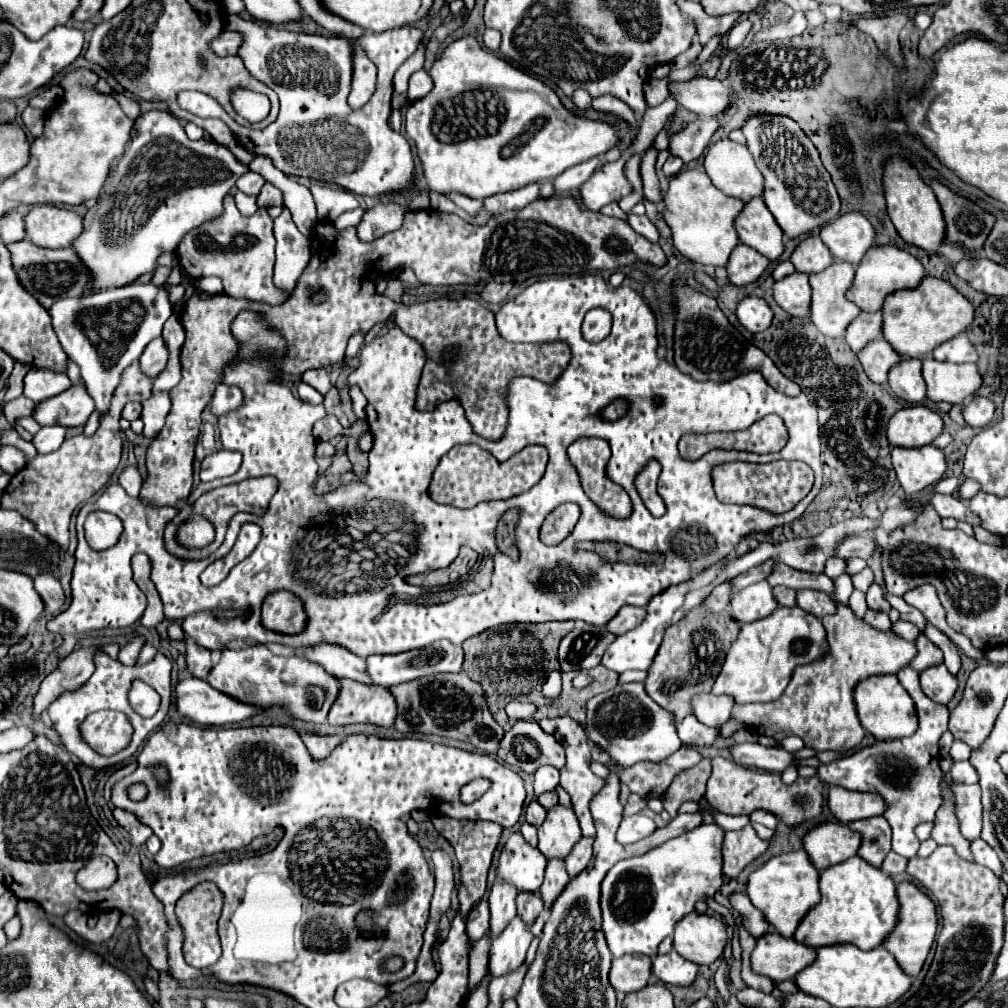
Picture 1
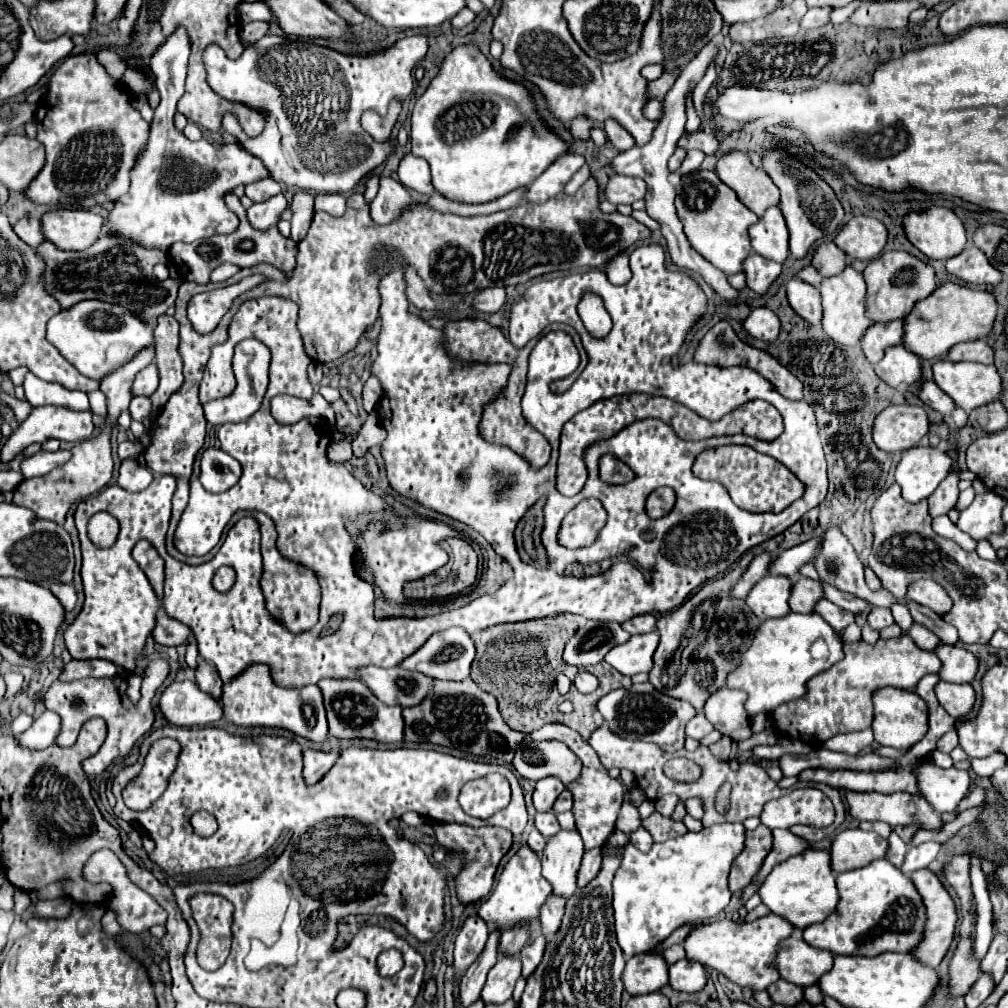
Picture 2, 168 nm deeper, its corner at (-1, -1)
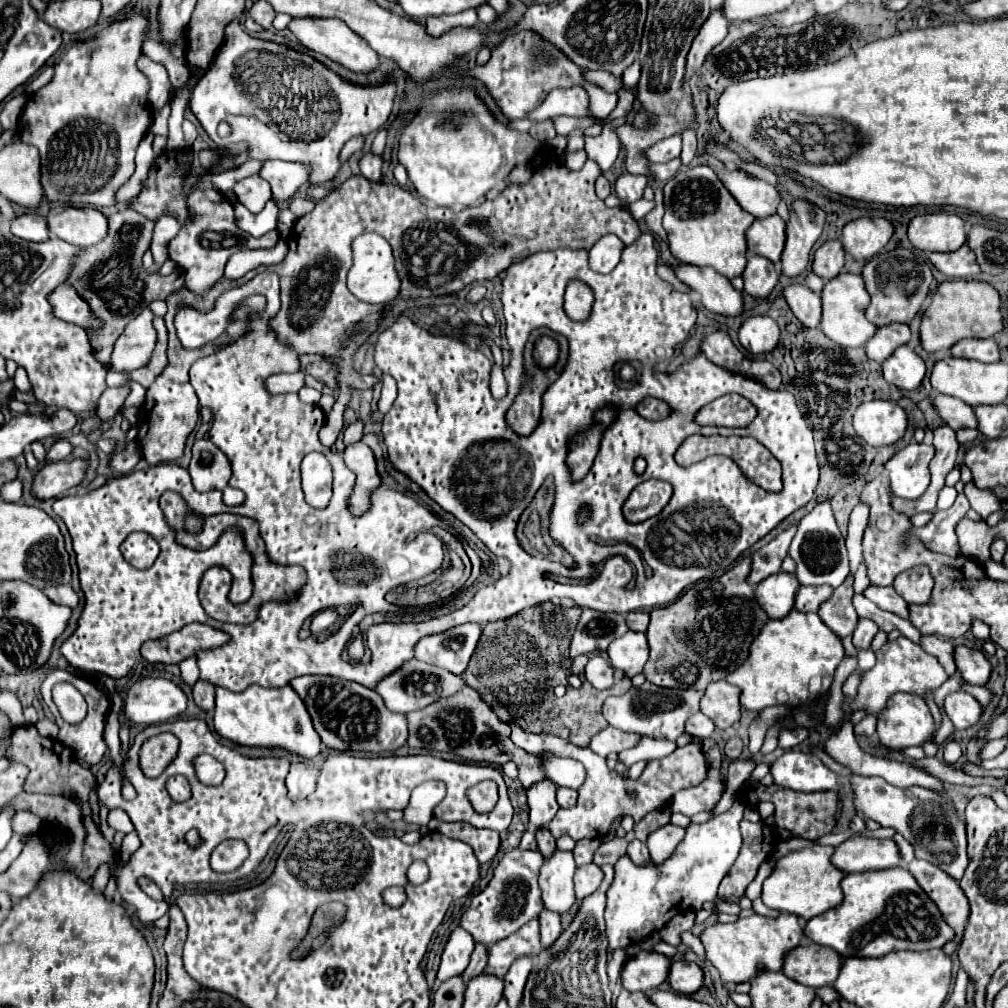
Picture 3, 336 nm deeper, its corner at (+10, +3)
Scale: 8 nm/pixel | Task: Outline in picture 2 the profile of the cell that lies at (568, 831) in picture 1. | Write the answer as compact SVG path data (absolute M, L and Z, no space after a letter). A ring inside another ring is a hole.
M560 831L548 839L542 857L542 875L552 885L552 893L570 899L576 887L576 875L584 855L578 831Z

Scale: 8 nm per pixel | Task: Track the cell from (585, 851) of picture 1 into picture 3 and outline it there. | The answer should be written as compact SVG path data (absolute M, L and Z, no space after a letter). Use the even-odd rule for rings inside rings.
M587 863L587 865L581 865L577 867L575 871L575 893L577 893L577 899L583 899L587 895L591 895L599 883L601 883L601 869L595 865L595 863Z

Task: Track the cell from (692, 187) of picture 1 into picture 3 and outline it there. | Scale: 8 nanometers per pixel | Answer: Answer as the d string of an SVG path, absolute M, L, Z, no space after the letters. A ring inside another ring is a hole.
M683 167L663 187L665 217L663 227L669 235L669 247L677 261L693 265L709 265L727 279L743 273L747 263L745 229L755 221L743 211L719 181L711 167Z

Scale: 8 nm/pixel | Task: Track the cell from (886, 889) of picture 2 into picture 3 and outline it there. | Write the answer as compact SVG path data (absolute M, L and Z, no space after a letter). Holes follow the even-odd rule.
M903 867L891 869L877 869L877 871L861 871L861 873L847 873L841 881L843 889L843 903L813 917L805 923L803 933L813 943L819 945L839 945L831 947L841 957L881 957L893 949L911 949L911 951L925 951L937 949L949 939L953 939L953 929L941 919L935 903L925 895L925 891L917 885L913 875Z

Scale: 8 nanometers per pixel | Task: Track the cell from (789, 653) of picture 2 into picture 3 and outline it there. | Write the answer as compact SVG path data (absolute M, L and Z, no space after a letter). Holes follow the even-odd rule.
M789 611L783 619L769 619L761 627L757 639L749 645L749 655L737 671L727 675L727 683L741 689L741 707L761 711L769 705L801 705L809 703L809 681L819 675L823 679L823 693L829 691L833 673L843 659L845 651L841 639L819 619L817 613Z

